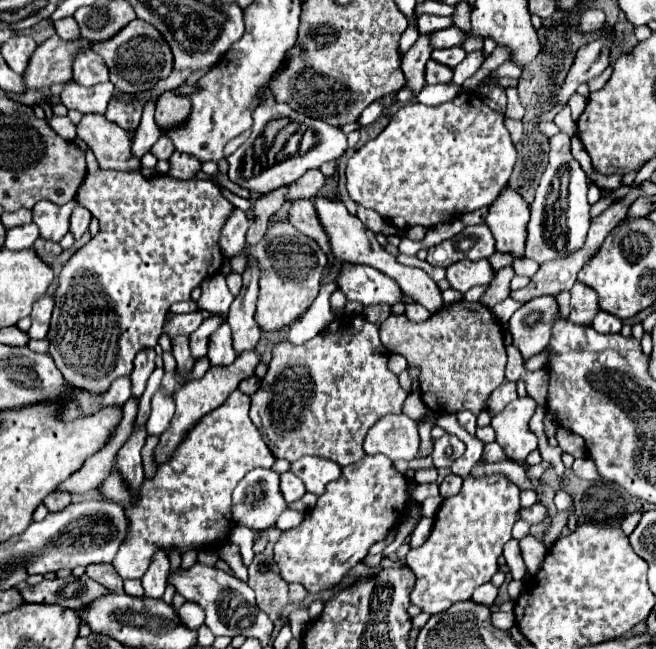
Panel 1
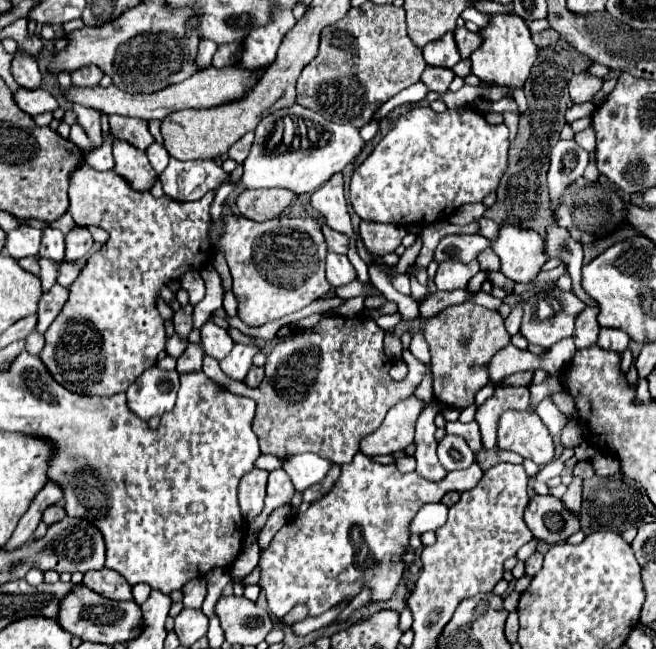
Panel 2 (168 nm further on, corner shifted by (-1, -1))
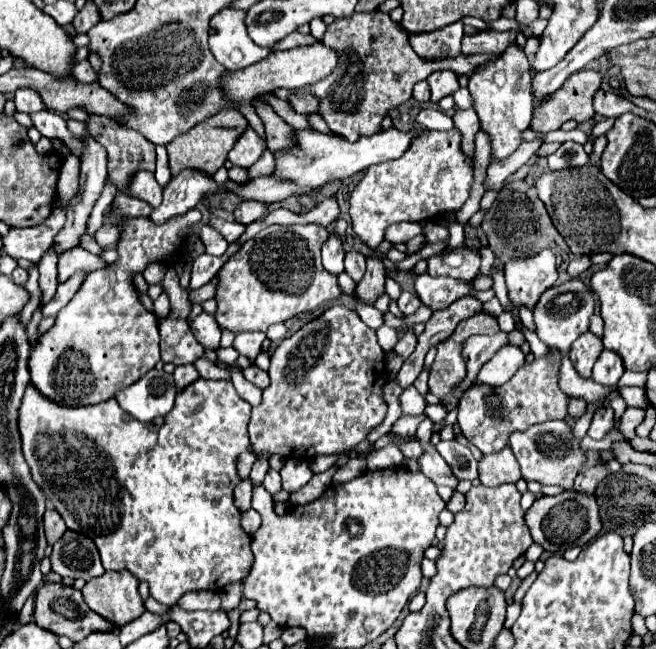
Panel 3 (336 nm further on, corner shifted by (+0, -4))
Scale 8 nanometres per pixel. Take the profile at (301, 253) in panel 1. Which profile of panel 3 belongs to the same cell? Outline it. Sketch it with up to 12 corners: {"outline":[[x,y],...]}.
{"outline":[[316,224],[268,226],[218,272],[234,334],[336,300]]}

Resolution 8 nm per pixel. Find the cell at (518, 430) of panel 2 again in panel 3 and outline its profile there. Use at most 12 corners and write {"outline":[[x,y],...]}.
{"outline":[[562,420],[514,432],[526,482],[572,490],[586,454]]}

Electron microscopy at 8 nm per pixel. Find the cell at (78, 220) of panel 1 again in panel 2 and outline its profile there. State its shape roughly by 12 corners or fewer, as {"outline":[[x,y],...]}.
{"outline":[[75,225],[65,235],[65,259],[89,253],[93,239],[87,227]]}

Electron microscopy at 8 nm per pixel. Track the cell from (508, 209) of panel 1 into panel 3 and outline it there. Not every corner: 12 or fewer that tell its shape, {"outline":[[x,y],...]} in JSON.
{"outline":[[550,250],[510,260],[510,302],[530,310],[558,280]]}

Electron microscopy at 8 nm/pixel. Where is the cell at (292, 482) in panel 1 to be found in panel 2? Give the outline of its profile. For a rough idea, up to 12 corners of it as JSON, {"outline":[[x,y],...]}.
{"outline":[[283,469],[271,471],[263,511],[248,524],[260,531],[275,509],[291,505],[295,489]]}

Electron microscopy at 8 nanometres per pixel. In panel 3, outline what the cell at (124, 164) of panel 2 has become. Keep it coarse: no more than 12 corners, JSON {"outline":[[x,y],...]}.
{"outline":[[138,172],[132,178],[132,196],[160,206],[162,188],[152,172]]}

